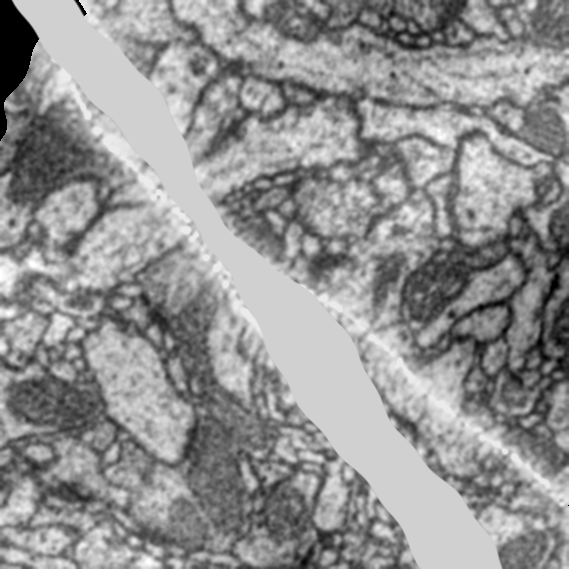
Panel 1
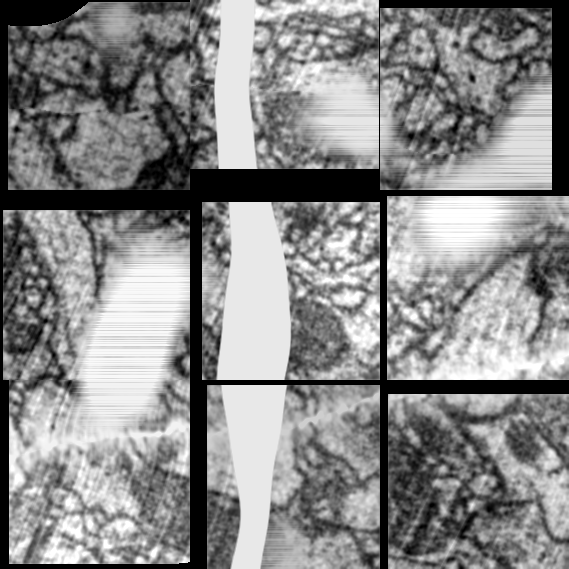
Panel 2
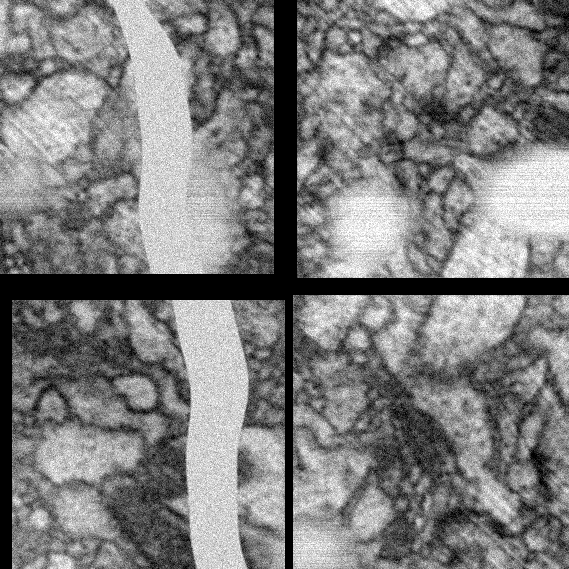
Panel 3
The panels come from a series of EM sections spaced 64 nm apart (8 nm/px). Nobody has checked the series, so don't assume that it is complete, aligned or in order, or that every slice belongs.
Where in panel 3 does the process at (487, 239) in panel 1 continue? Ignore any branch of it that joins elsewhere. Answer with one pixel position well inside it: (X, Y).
(62, 115)

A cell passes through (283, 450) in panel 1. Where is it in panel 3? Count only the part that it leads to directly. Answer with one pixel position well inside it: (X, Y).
(439, 182)

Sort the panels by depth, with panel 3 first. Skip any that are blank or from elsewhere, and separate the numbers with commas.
3, 2, 1

